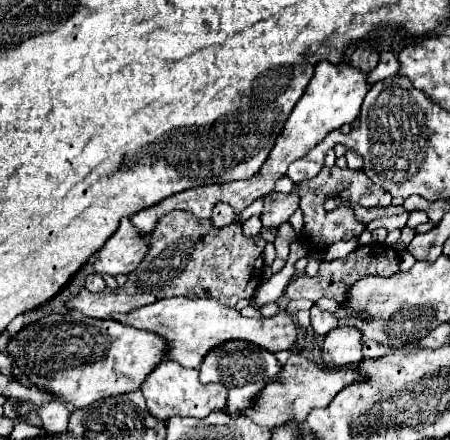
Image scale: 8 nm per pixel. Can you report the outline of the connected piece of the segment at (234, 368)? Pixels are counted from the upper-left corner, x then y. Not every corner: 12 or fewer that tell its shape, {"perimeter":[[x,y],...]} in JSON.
{"perimeter":[[251,342],[211,348],[203,384],[239,390],[239,410],[281,370],[277,358]]}

